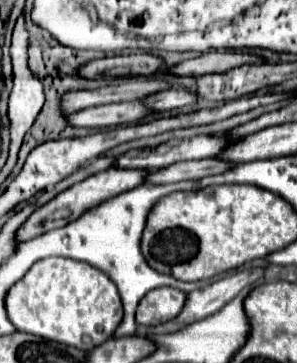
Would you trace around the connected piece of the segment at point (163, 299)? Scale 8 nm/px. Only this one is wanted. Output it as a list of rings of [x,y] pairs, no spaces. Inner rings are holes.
[[[160,287],[146,293],[146,297],[138,303],[136,323],[140,325],[160,325],[172,321],[184,307],[186,295],[172,287]]]

